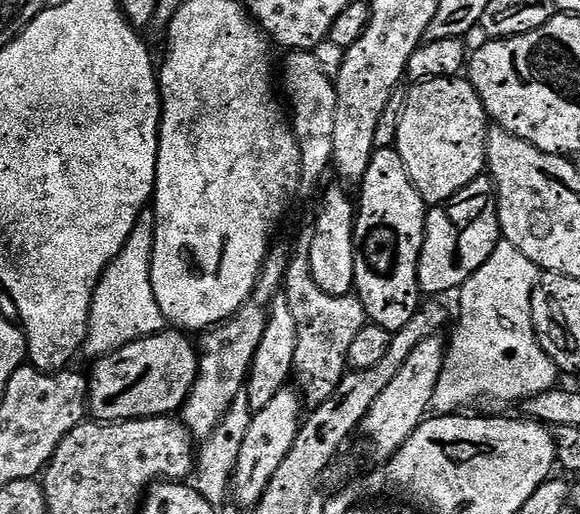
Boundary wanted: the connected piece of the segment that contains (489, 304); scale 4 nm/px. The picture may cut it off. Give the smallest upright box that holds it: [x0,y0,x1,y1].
[431,241,558,416]

